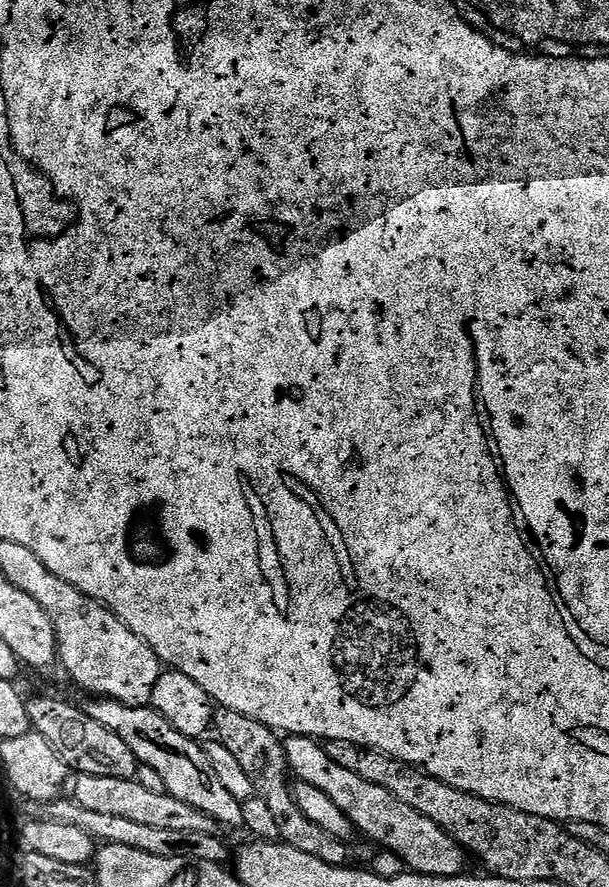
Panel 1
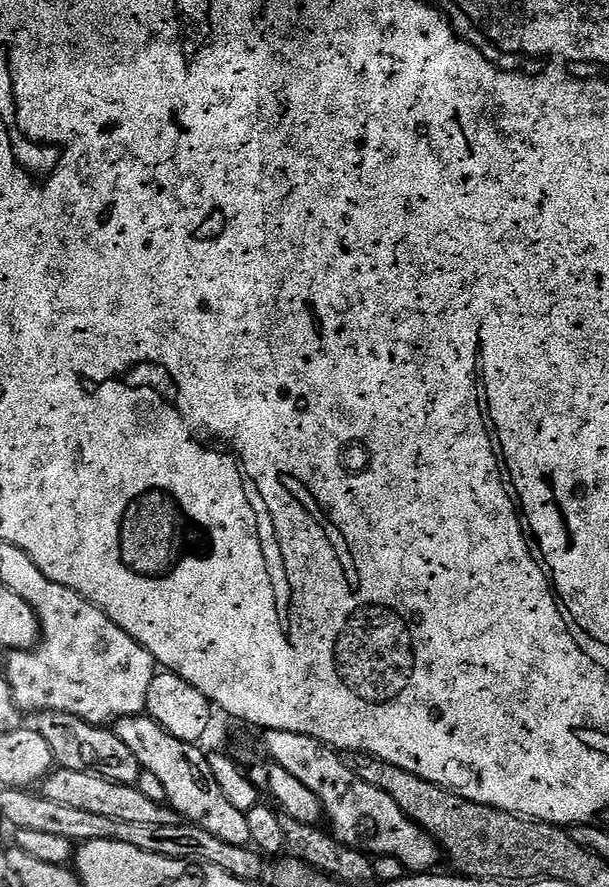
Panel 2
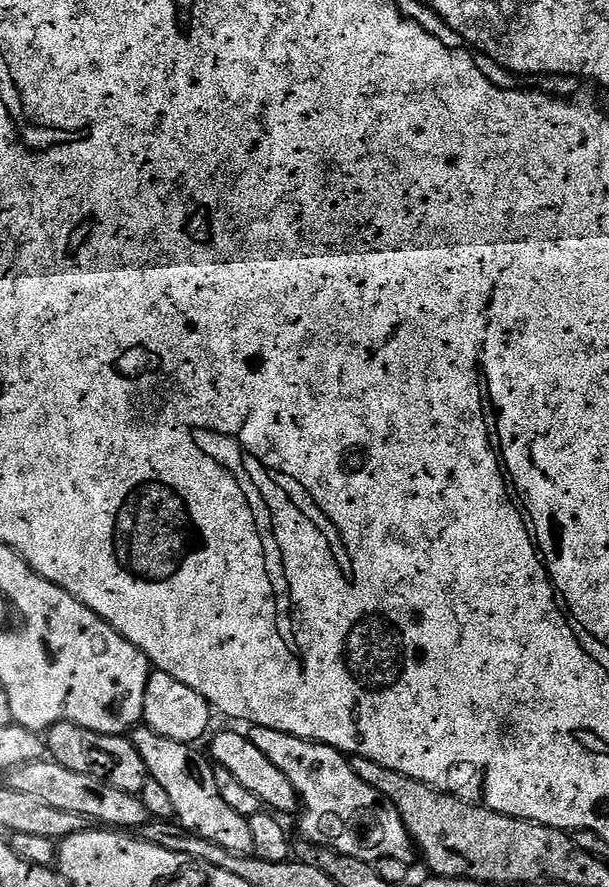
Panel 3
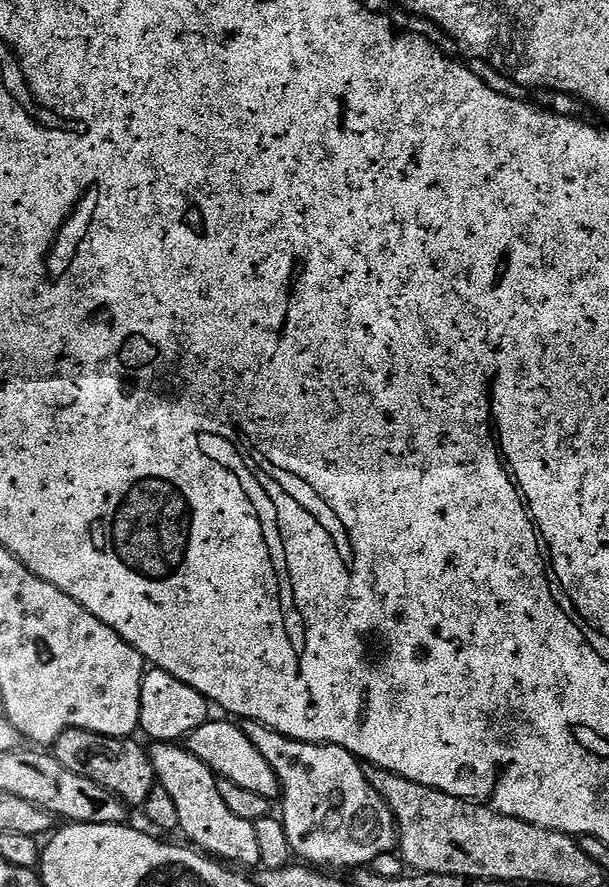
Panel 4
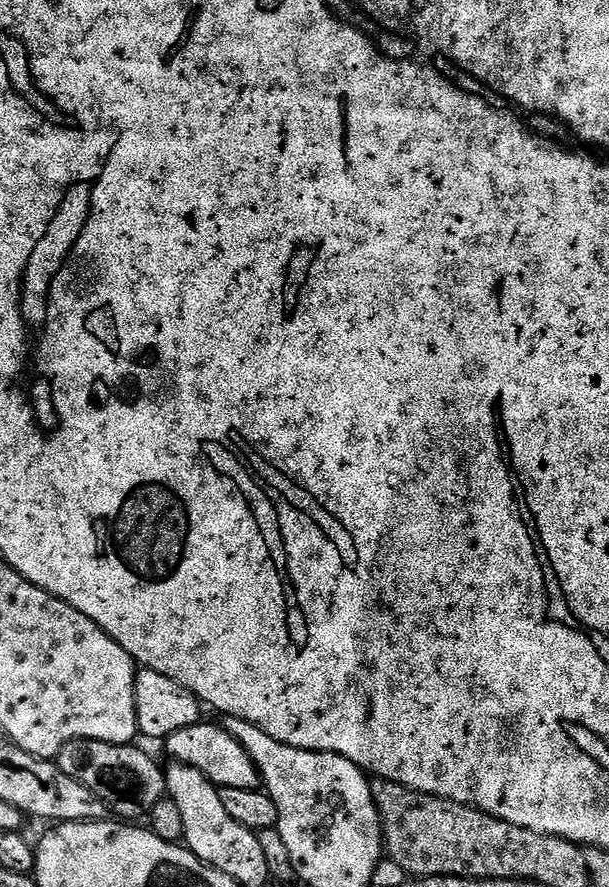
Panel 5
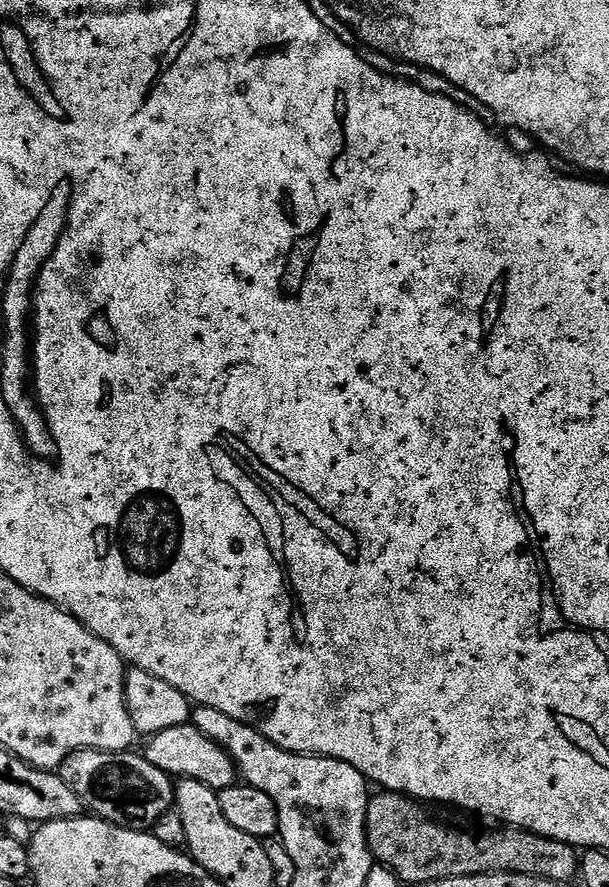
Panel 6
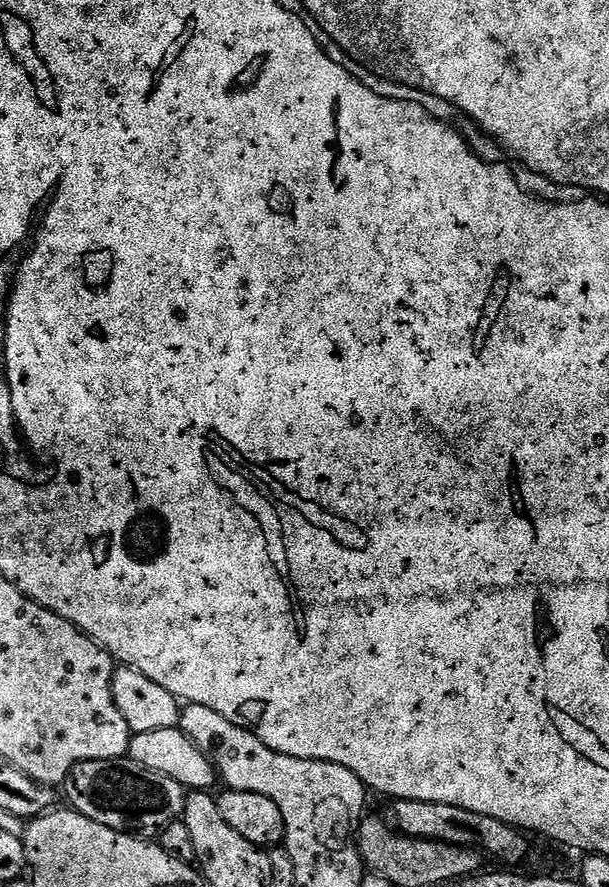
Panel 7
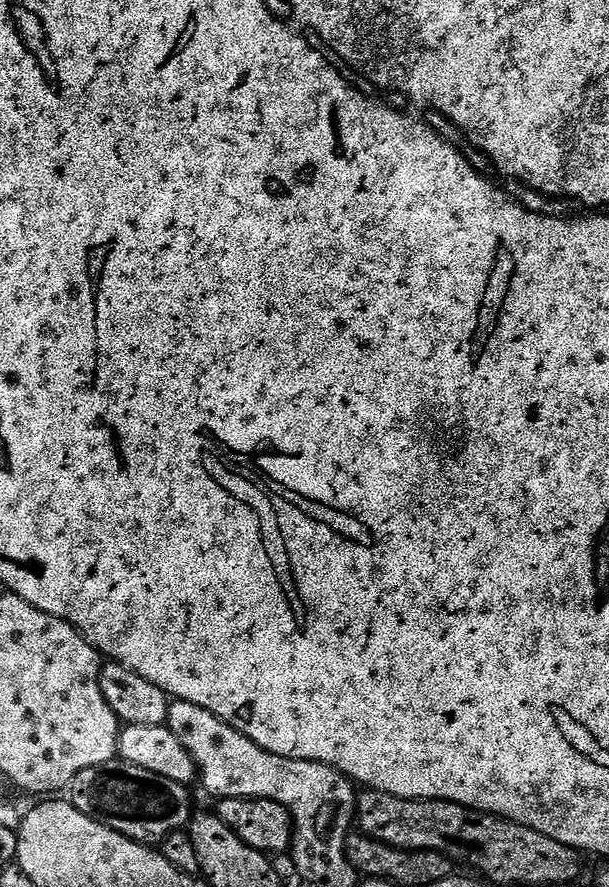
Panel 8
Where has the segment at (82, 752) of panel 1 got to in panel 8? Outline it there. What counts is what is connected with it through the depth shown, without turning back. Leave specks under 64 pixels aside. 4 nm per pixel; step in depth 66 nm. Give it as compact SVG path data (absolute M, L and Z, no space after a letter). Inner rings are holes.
M119 758L113 760L111 764L94 766L90 770L79 772L71 782L71 792L70 802L82 814L122 834L127 840L149 846L159 846L170 834L185 831L191 825L194 815L192 796L188 793L191 791L185 785L170 782L170 778L162 778L162 774L150 774L150 770L142 770L142 766L130 766Z

